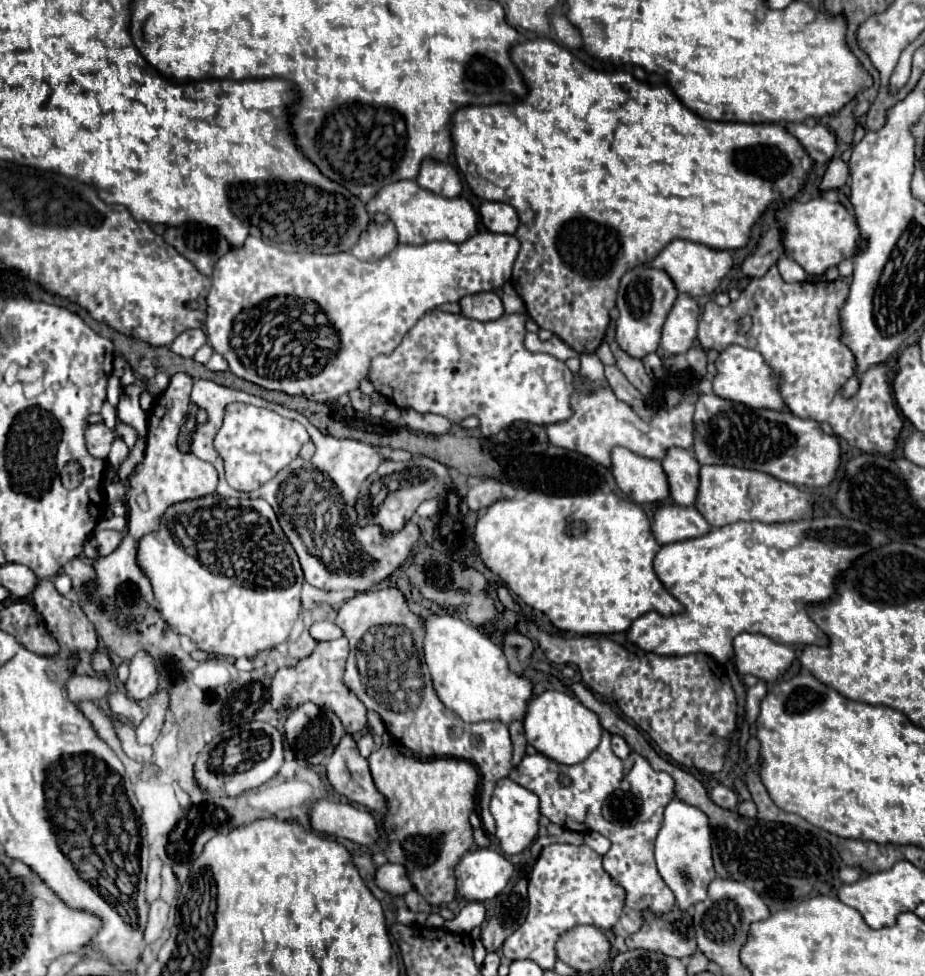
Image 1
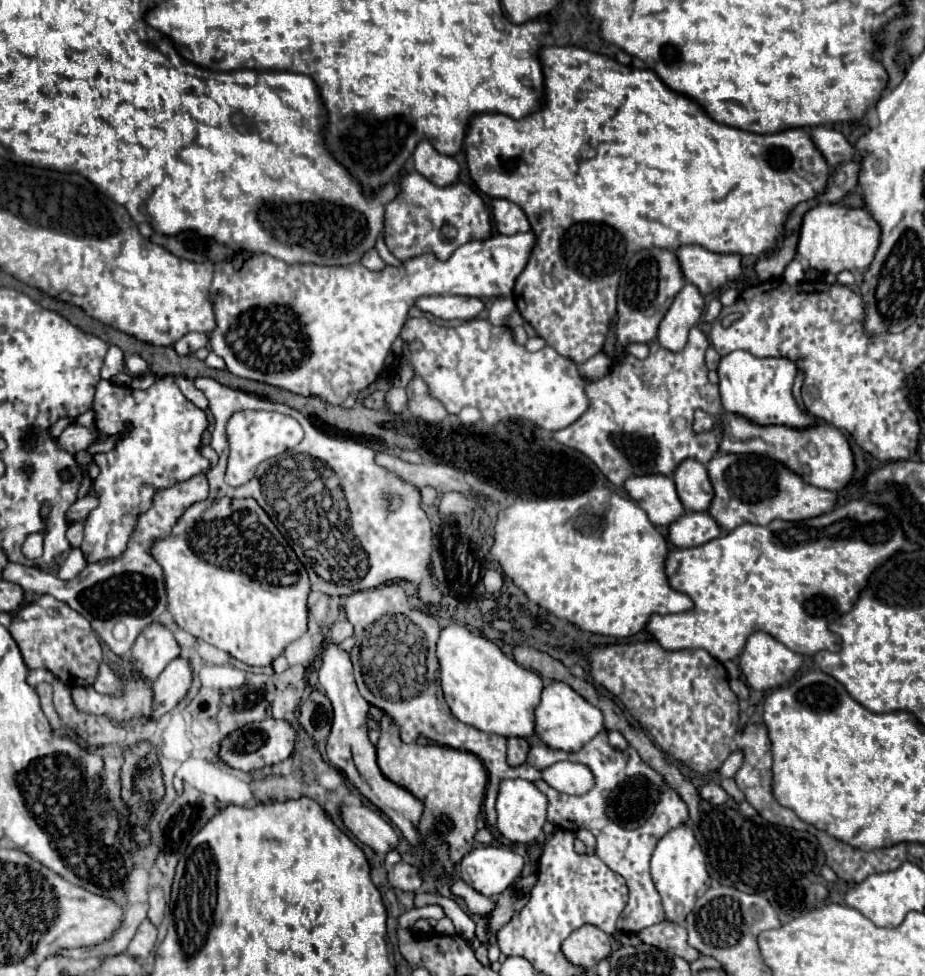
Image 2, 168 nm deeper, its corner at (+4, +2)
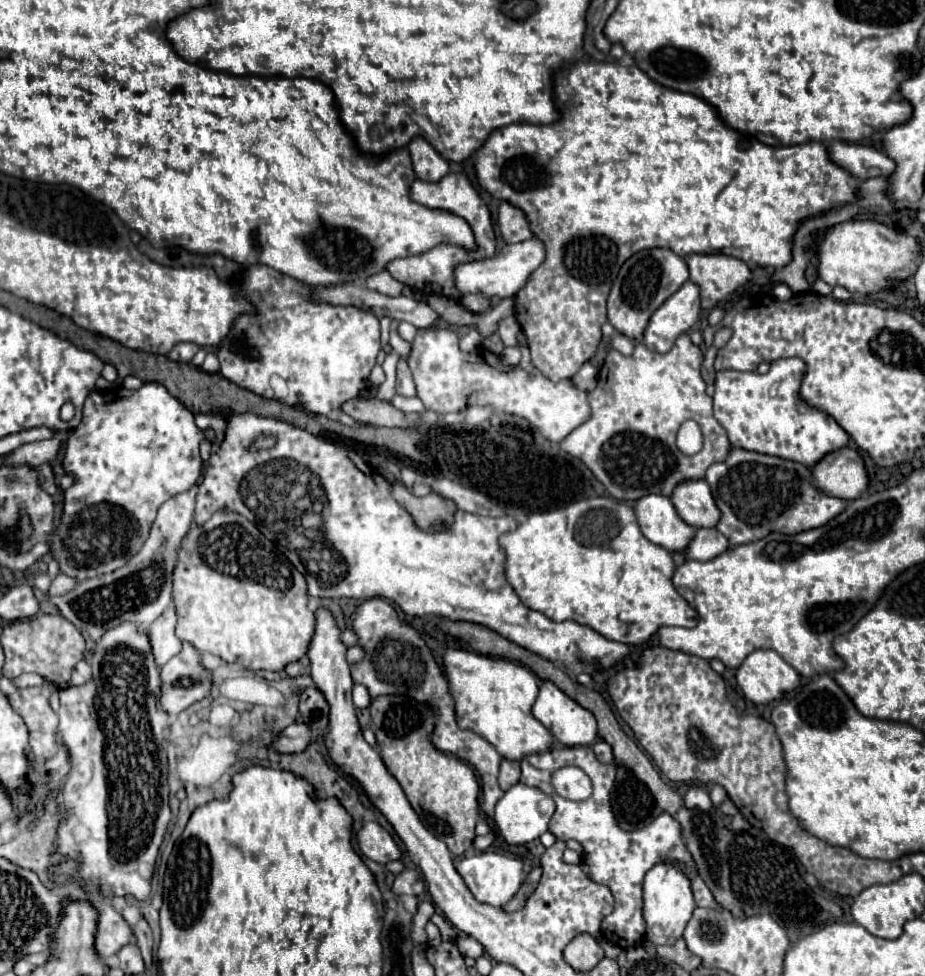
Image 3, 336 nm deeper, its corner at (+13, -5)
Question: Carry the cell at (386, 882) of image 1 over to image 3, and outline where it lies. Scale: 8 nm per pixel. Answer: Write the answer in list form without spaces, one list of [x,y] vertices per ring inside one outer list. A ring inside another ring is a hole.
[[[404,869],[402,873],[396,875],[396,879],[392,883],[392,891],[396,895],[418,895],[418,893],[424,893],[424,889],[426,889],[426,885],[422,879],[418,885],[418,871],[416,869]]]

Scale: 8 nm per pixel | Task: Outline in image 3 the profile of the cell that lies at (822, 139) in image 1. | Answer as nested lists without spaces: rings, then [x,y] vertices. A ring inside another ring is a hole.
[[[832,141],[828,143],[828,155],[832,163],[846,169],[858,179],[888,177],[894,171],[894,161],[888,155],[866,145]]]

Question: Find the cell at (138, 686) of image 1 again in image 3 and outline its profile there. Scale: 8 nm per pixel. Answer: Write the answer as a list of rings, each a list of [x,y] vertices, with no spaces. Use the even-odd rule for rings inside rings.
[[[168,607],[148,627],[148,635],[150,635],[150,643],[152,643],[152,651],[154,651],[154,661],[158,665],[168,663],[174,655],[178,655],[178,651],[182,651],[182,641],[174,635],[174,629],[176,629],[176,613],[172,607]]]

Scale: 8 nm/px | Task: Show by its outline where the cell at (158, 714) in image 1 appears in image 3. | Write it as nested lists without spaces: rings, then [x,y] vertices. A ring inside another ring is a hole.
[[[184,643],[184,649],[160,669],[160,675],[162,675],[160,703],[168,715],[178,715],[186,707],[208,695],[210,675],[206,669],[202,669],[200,655],[190,643]],[[184,677],[192,681],[190,687],[182,683]]]

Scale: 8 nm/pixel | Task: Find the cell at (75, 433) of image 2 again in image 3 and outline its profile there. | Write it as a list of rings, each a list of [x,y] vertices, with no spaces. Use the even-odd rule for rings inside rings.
[[[52,437],[52,439],[46,439],[46,441],[36,441],[36,443],[28,443],[28,445],[22,445],[18,449],[14,449],[8,457],[6,457],[6,465],[22,465],[22,463],[28,463],[28,465],[42,465],[42,463],[48,463],[48,461],[54,461],[60,453],[60,447],[62,447],[62,441]]]

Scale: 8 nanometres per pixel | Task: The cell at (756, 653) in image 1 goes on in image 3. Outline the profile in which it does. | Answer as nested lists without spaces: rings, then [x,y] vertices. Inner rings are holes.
[[[756,649],[736,669],[736,681],[752,703],[770,703],[794,691],[800,675],[776,651]]]

